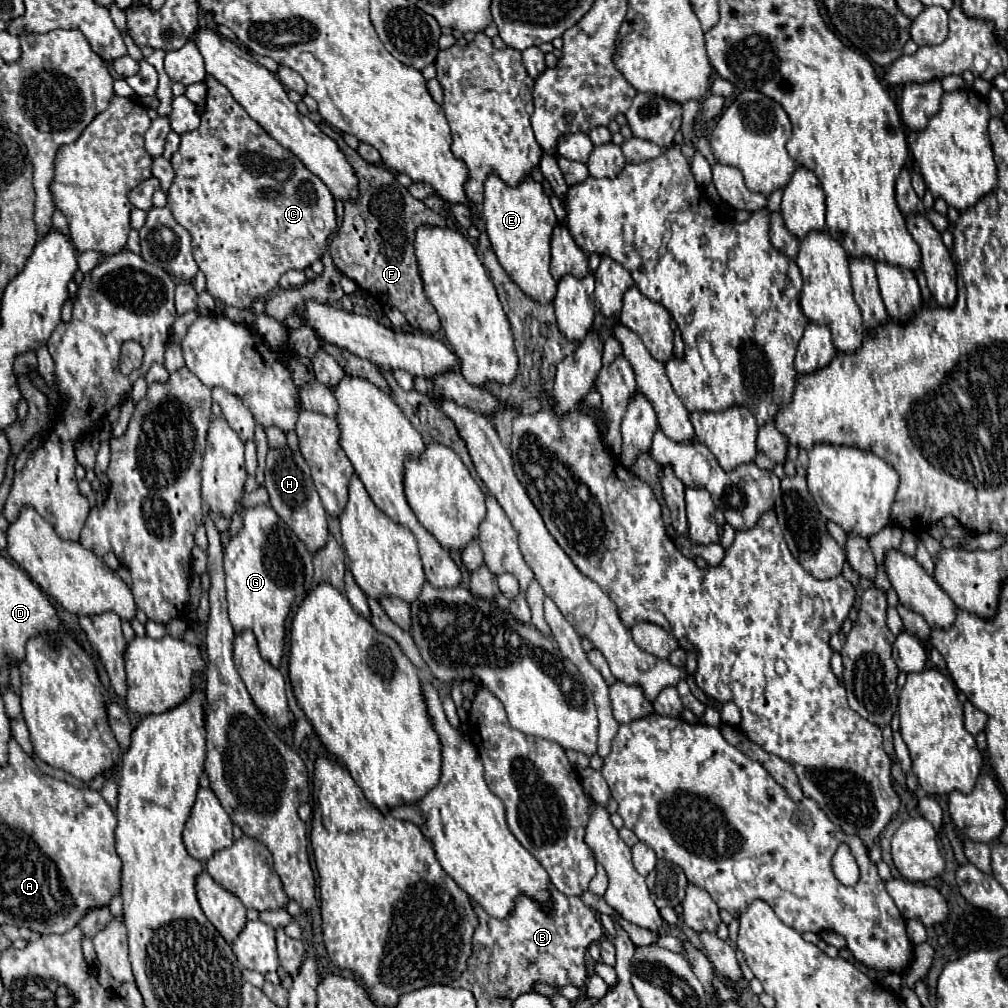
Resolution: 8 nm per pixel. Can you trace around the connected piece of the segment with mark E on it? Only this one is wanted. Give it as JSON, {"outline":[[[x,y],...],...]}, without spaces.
{"outline":[[[489,176],[485,182],[485,202],[483,202],[485,232],[497,254],[499,264],[507,276],[535,302],[549,304],[555,298],[557,282],[549,272],[551,262],[551,232],[557,224],[555,212],[549,204],[549,196],[543,186],[527,176],[519,186],[509,186],[497,176]]]}

